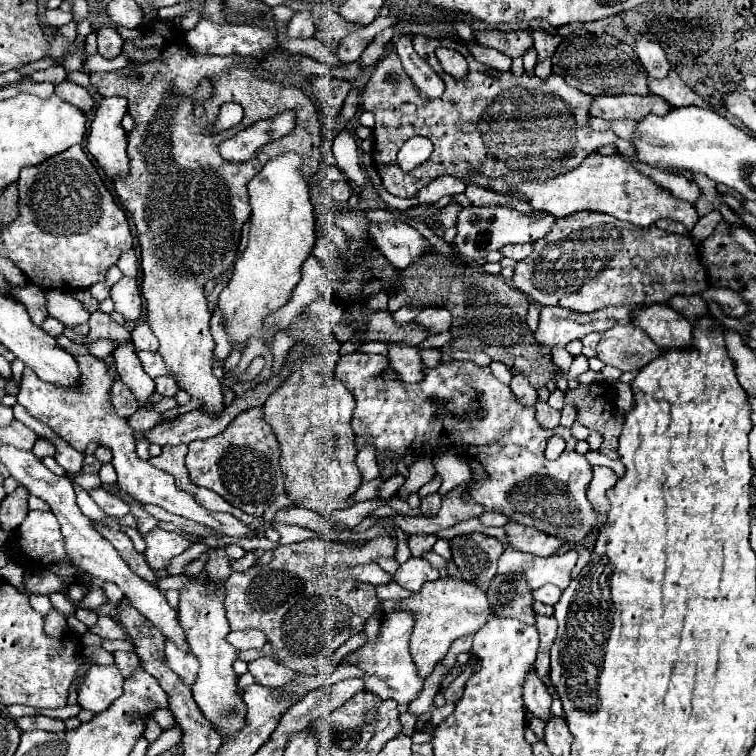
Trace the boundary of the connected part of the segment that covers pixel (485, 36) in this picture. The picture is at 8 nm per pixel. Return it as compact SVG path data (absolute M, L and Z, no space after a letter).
M475 30L475 40L483 46L495 48L509 58L523 56L529 46L533 46L531 34L527 30L517 30L517 32L499 32L499 30Z

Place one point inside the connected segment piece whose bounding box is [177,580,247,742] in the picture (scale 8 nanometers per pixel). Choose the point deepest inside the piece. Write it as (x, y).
(201, 615)

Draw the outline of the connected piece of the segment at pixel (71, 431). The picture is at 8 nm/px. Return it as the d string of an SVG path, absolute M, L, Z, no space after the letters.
M77 354L75 360L77 360L79 370L81 370L81 378L79 378L79 384L75 388L61 388L57 384L43 382L35 376L35 372L31 368L25 368L23 378L21 378L21 386L19 386L19 394L17 394L17 402L31 416L49 424L57 436L67 440L67 444L71 444L79 452L83 452L91 442L99 442L103 446L109 446L113 452L113 466L115 466L117 476L119 476L119 480L117 480L119 486L123 490L127 490L129 494L133 494L139 502L161 506L163 510L167 510L171 514L177 514L177 516L195 520L199 524L211 526L225 536L247 538L253 532L249 526L245 526L243 522L239 522L231 514L211 512L211 510L203 508L195 500L193 494L177 488L173 476L169 476L163 470L157 470L147 460L137 458L133 428L129 426L127 418L121 418L115 414L115 406L111 404L113 376L111 376L105 360L95 358L91 354Z

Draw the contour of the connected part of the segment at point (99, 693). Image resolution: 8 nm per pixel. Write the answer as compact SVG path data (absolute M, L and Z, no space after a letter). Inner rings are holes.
M115 664L113 666L91 666L79 690L77 702L81 704L81 708L99 714L101 710L109 708L109 704L115 698L121 696L123 682L125 678Z

